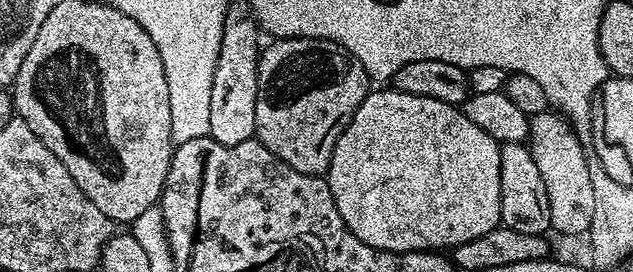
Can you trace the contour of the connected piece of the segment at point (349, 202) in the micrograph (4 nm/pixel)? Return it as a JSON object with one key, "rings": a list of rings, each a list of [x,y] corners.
{"rings":[[[373,88],[363,100],[363,104],[355,108],[355,116],[351,116],[351,124],[347,124],[343,136],[339,136],[335,144],[335,152],[331,156],[331,164],[327,171],[327,181],[331,188],[331,196],[335,200],[335,208],[339,208],[339,216],[343,216],[347,228],[356,238],[363,240],[363,244],[376,250],[390,250],[391,252],[411,252],[412,250],[449,252],[459,244],[467,244],[467,240],[487,236],[487,232],[501,225],[500,171],[501,146],[487,132],[483,132],[478,125],[473,124],[461,108],[427,96],[411,96],[402,90]]]}

